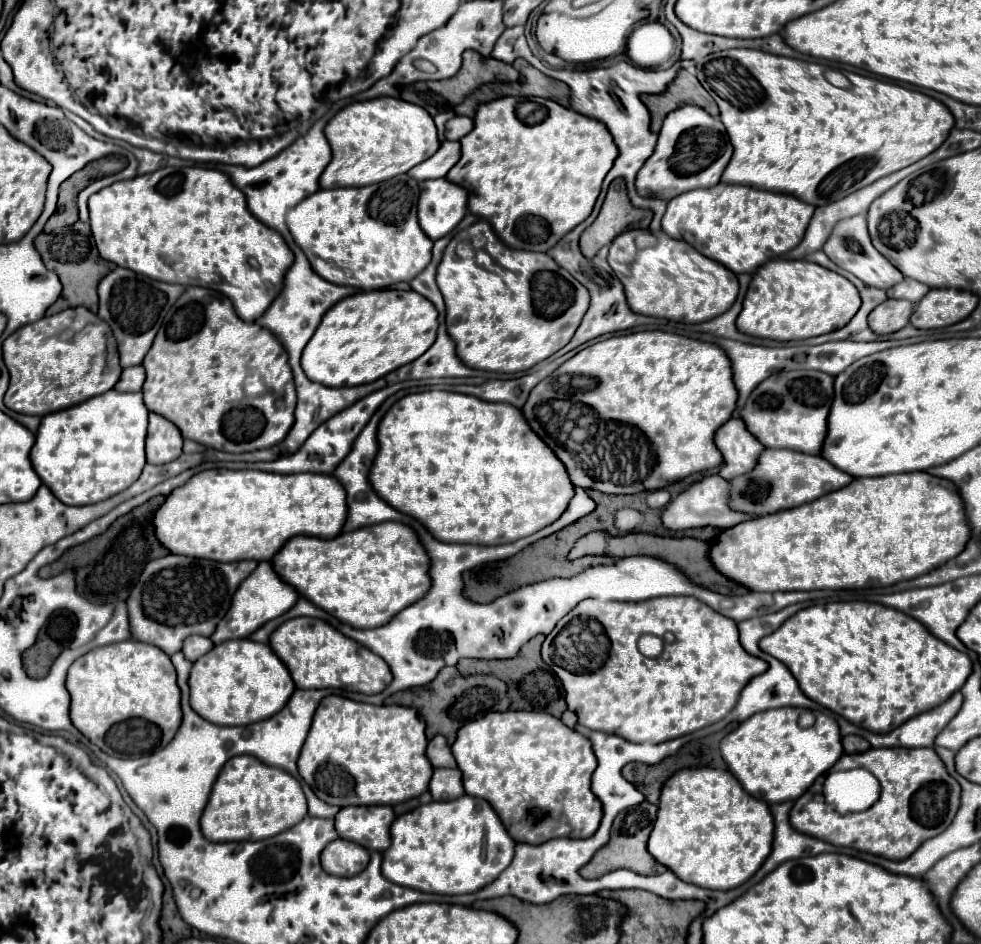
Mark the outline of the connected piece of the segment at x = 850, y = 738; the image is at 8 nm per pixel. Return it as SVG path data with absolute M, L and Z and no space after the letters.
M846 735L842 739L842 745L844 745L846 753L862 753L862 751L870 749L868 741L864 737L858 737L858 735Z

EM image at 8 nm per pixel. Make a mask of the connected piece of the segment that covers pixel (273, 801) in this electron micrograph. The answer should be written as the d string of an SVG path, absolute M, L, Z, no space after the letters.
M238 755L222 767L200 825L208 841L258 841L294 827L306 817L306 811L302 787L290 773L262 765L252 755Z

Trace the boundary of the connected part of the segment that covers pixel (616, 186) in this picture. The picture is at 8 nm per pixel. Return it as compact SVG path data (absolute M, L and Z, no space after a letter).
M614 179L610 183L600 215L580 237L580 251L584 257L592 259L604 245L610 245L616 235L628 229L646 229L650 221L652 213L648 209L636 209L628 201L624 179Z

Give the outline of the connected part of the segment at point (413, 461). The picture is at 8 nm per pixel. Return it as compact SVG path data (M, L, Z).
M424 391L398 399L378 425L378 453L368 471L368 483L390 507L420 521L432 537L448 543L500 545L532 535L554 523L574 497L564 465L528 429L512 405L488 403L472 395Z

